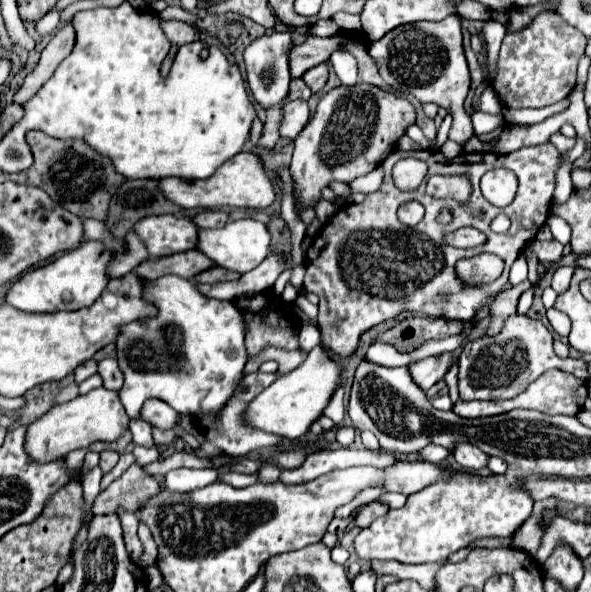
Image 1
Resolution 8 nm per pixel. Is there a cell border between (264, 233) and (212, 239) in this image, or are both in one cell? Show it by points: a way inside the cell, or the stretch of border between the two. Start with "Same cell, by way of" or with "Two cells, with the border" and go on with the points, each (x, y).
Same cell, by way of (238, 237)

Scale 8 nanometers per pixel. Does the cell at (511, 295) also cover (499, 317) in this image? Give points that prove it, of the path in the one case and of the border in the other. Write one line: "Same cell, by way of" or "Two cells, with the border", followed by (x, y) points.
Same cell, by way of (503, 305)

